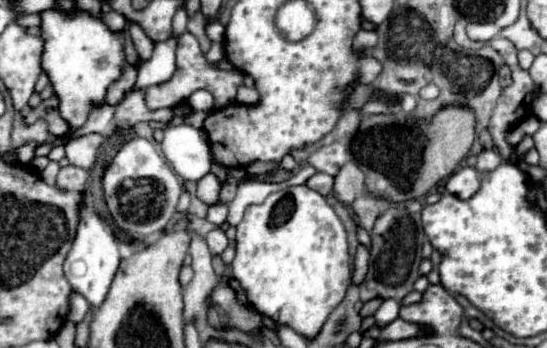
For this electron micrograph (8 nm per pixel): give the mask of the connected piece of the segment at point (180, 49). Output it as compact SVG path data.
M183 32L177 38L177 72L175 76L159 86L149 86L145 90L145 104L149 110L159 110L159 108L173 108L173 106L181 106L183 102L187 102L187 98L195 92L195 90L209 90L215 96L215 110L225 108L231 104L231 100L237 94L239 84L243 84L243 74L241 72L227 72L227 70L219 70L219 68L211 68L203 56L203 52L199 50L199 42L191 32Z

